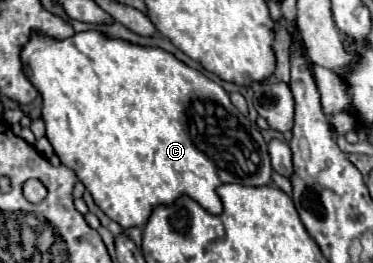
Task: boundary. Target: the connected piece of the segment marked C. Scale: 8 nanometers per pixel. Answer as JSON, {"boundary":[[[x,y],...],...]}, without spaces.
{"boundary":[[[85,31],[85,33],[75,33],[73,37],[69,37],[65,41],[53,41],[53,39],[47,39],[47,37],[33,35],[31,41],[23,47],[21,59],[23,59],[27,79],[39,89],[39,93],[43,97],[43,119],[45,119],[45,127],[47,127],[45,135],[47,135],[49,143],[53,145],[55,153],[59,155],[63,165],[67,165],[69,169],[73,169],[77,173],[77,177],[81,179],[85,189],[89,189],[89,193],[93,195],[93,199],[101,207],[101,211],[107,217],[111,217],[113,221],[117,221],[123,229],[143,227],[147,223],[147,219],[151,217],[155,207],[173,205],[175,199],[183,197],[183,195],[197,201],[209,213],[219,215],[223,211],[223,201],[217,195],[219,185],[227,185],[227,183],[239,183],[239,185],[247,185],[247,187],[273,185],[271,157],[267,153],[267,143],[261,137],[259,129],[253,127],[251,121],[233,107],[227,91],[219,83],[211,81],[201,71],[191,69],[189,65],[181,63],[171,53],[167,53],[163,49],[153,49],[153,47],[139,47],[139,45],[119,41],[119,39],[107,39],[97,31]]]}

